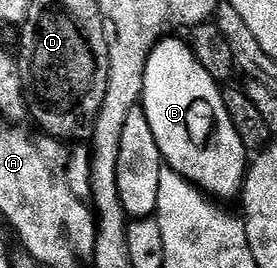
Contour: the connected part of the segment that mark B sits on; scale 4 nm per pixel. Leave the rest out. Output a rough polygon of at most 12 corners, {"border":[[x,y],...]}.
{"border":[[163,37],[140,107],[169,168],[237,198],[248,151],[219,82]]}

